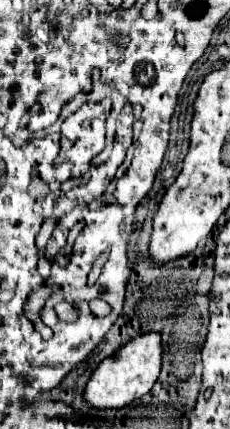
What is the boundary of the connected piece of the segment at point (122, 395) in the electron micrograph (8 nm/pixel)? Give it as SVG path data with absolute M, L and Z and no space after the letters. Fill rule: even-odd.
M146 332L132 338L128 344L118 348L110 358L104 358L88 380L84 400L96 408L122 408L132 400L142 398L150 392L158 380L162 368L162 336L160 332Z

